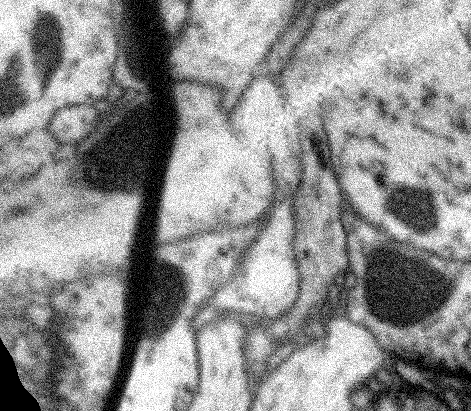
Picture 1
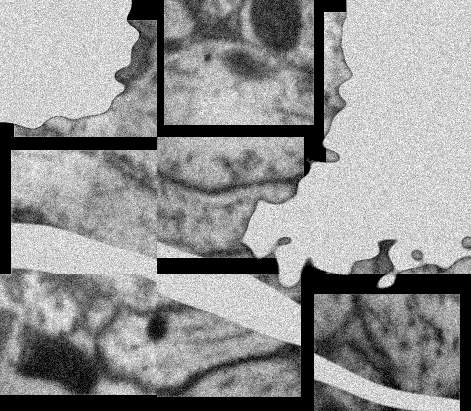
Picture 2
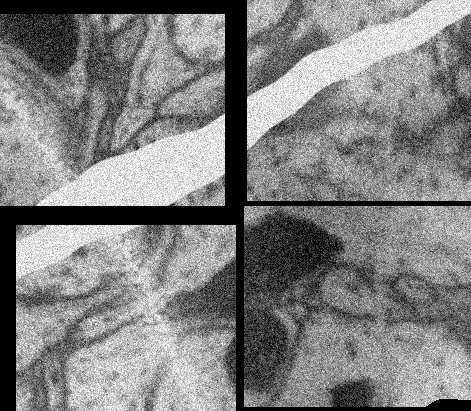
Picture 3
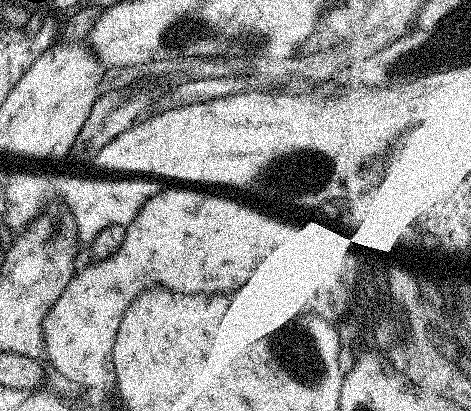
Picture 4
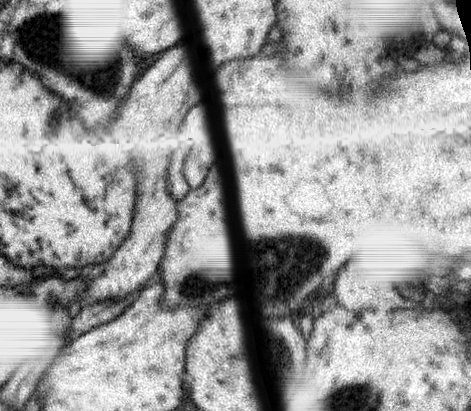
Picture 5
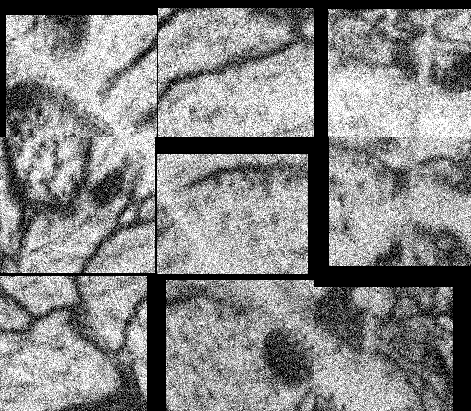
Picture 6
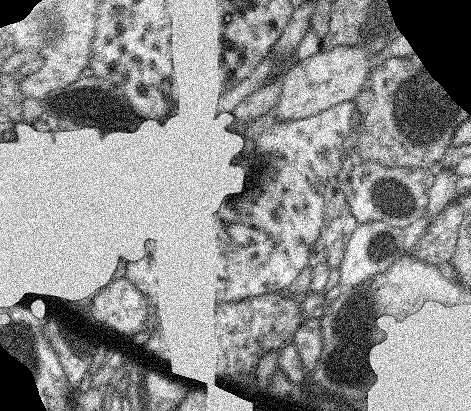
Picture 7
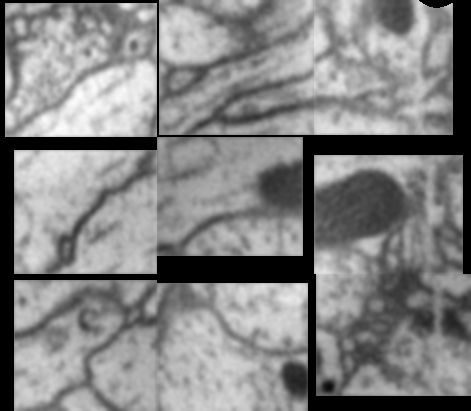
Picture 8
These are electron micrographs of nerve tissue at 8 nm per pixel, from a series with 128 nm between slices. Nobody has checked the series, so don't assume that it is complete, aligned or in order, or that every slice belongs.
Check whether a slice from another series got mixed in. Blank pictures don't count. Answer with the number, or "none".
7

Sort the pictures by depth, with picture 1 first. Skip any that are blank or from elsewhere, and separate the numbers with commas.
1, 3, 5, 2, 6, 4, 8

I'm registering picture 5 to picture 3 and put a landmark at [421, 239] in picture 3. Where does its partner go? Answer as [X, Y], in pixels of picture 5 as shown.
[422, 216]

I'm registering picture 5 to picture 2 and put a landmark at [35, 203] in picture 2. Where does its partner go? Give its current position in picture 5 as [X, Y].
[407, 70]

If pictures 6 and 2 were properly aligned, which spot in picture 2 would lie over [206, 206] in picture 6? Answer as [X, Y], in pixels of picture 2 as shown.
[257, 161]

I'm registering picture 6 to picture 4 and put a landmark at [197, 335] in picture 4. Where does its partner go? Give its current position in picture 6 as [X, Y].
[225, 333]

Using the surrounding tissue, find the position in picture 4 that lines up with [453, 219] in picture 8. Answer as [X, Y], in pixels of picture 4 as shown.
[373, 180]

